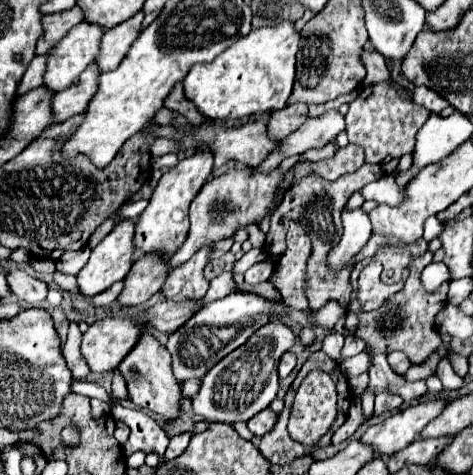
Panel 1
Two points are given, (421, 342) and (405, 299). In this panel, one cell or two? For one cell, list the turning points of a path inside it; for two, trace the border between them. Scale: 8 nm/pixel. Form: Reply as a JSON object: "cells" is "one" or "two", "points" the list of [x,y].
{"cells":"one","points":[[413,318]]}

